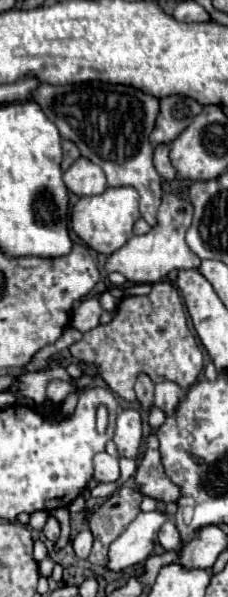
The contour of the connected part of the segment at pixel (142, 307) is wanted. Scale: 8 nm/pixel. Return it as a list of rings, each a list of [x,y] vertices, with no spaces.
[[[169,281],[153,283],[149,295],[123,297],[119,307],[117,307],[117,315],[107,325],[99,325],[95,329],[87,331],[79,343],[69,347],[69,351],[71,351],[73,357],[77,357],[83,363],[99,365],[101,377],[105,379],[109,389],[113,393],[117,393],[119,397],[123,397],[125,401],[135,401],[133,385],[135,385],[135,379],[137,379],[139,371],[147,371],[147,375],[151,375],[153,381],[165,381],[165,379],[175,381],[175,383],[181,385],[183,391],[187,391],[187,387],[191,387],[191,383],[195,383],[199,373],[203,371],[203,353],[201,353],[195,337],[191,335],[189,327],[187,327],[185,307],[181,303],[179,291]]]

